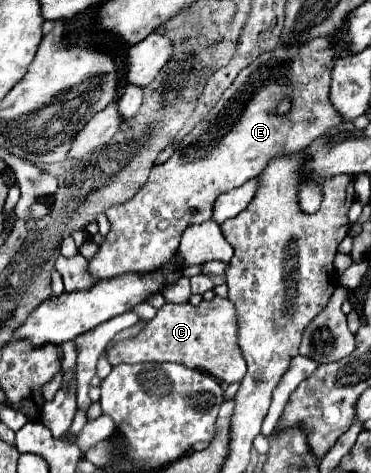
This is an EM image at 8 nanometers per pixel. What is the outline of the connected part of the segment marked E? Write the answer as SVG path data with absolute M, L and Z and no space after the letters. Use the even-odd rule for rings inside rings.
M315 38L313 42L297 48L277 46L275 50L261 54L253 64L241 70L235 82L221 96L221 102L217 102L215 108L207 114L207 118L201 120L181 140L181 144L175 148L175 154L167 162L155 164L151 168L149 180L137 192L137 196L133 196L121 206L109 208L107 218L111 222L111 230L107 234L107 240L101 244L99 254L89 262L89 270L93 270L97 278L113 278L127 272L155 272L167 266L175 258L181 232L191 224L201 224L209 220L213 202L219 194L235 190L259 176L271 158L303 150L313 140L321 138L327 130L343 124L341 114L333 108L329 100L335 50L327 40L329 38ZM287 96L291 98L291 110L287 114L275 114L273 108Z

